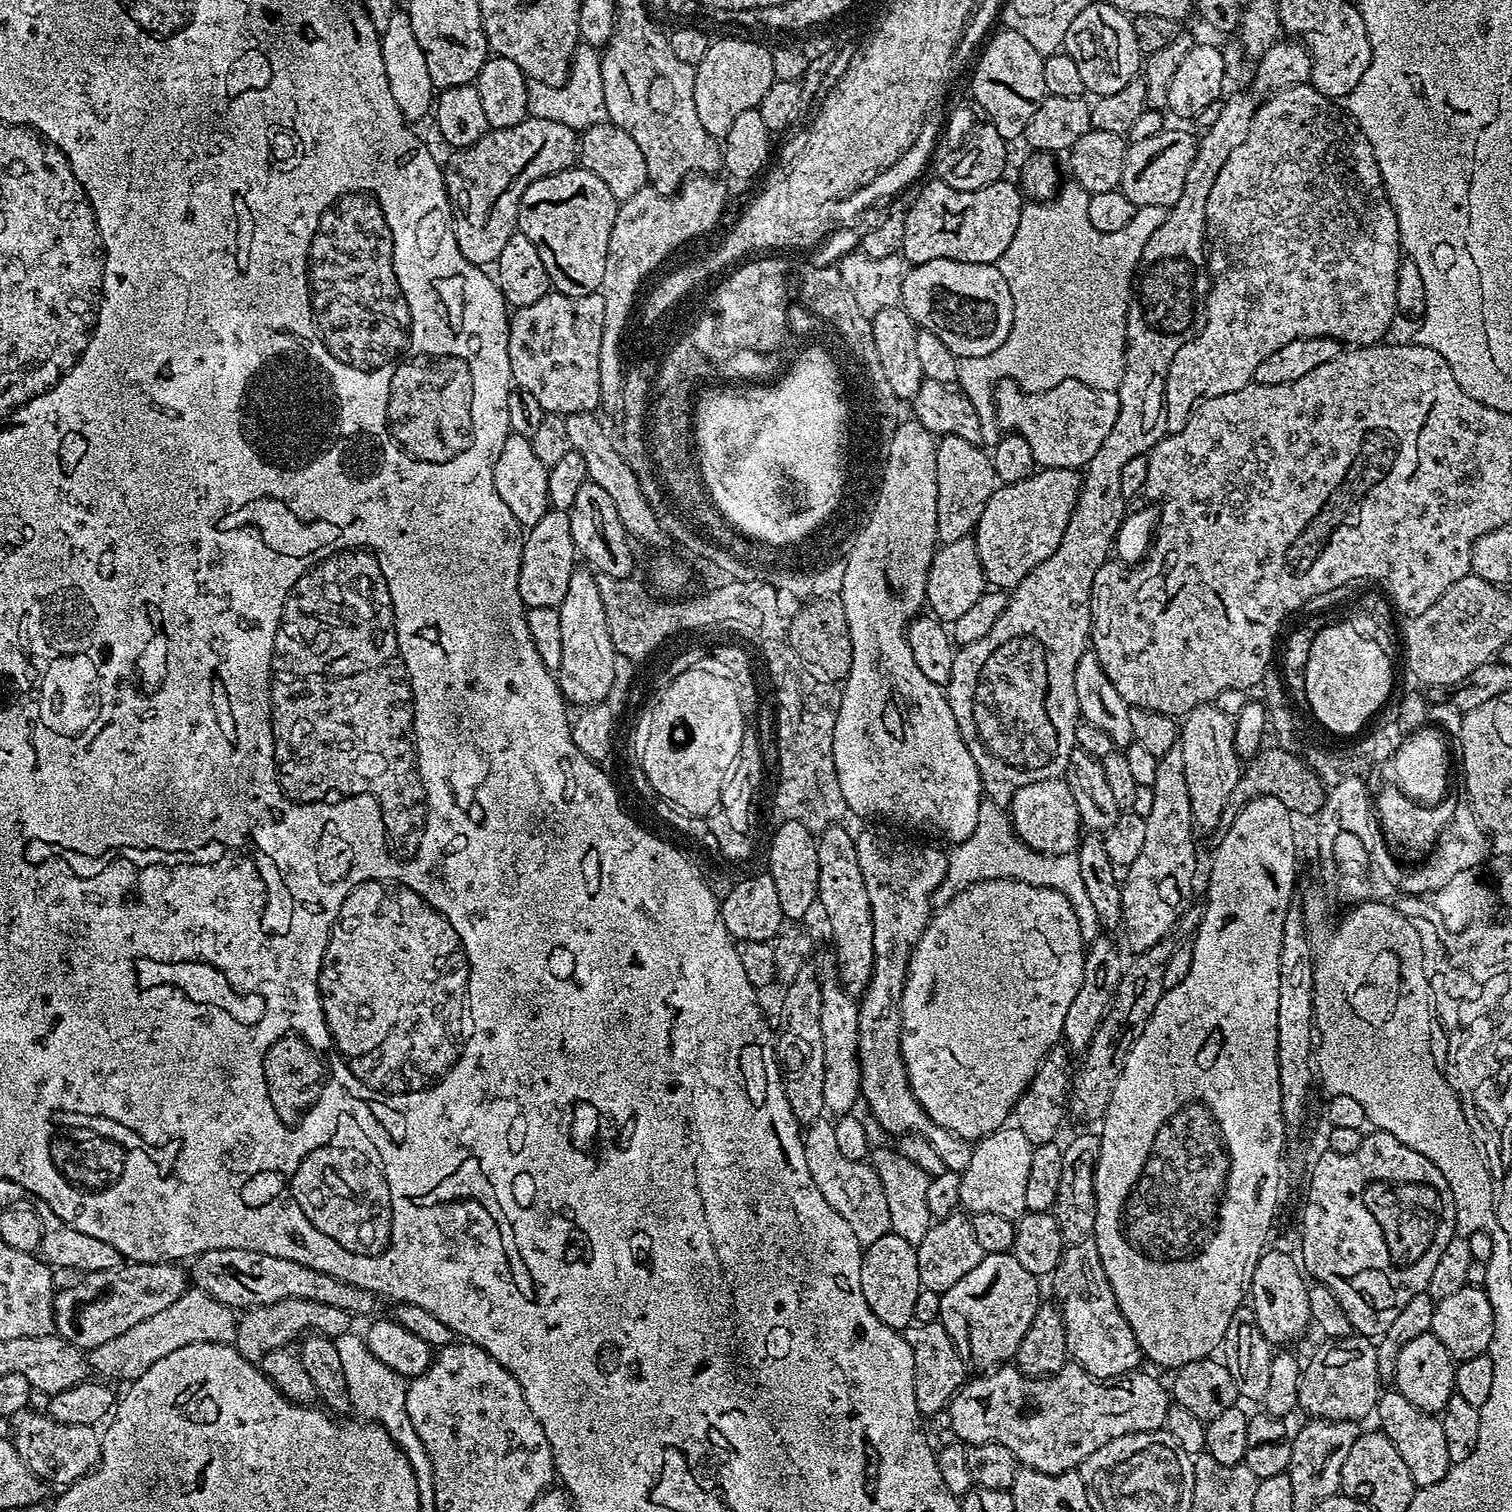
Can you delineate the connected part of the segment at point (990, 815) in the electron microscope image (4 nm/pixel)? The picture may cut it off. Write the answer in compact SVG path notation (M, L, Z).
M987 798L981 799L980 805L984 807L984 812L978 810L978 816L984 816L984 875L982 875L982 880L1021 880L1027 884L1053 888L1066 894L1066 898L1078 914L1080 929L1085 941L1095 940L1098 935L1096 911L1094 906L1090 906L1090 897L1086 895L1086 886L1082 882L1076 855L1051 856L1026 846L1026 842L1017 838L1009 813L1001 805L994 804Z

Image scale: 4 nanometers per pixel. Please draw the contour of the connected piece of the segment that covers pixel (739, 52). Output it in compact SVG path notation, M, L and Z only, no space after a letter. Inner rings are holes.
M713 39L706 50L706 58L702 58L695 69L694 106L698 109L698 119L702 121L706 134L717 138L728 133L738 114L759 108L762 94L770 90L776 79L771 51L752 40Z

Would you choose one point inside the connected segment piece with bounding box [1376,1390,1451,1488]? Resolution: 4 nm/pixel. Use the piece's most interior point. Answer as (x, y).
(1418, 1436)

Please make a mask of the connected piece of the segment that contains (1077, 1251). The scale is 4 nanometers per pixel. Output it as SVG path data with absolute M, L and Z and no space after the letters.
M1089 1238L1077 1244L1067 1245L1064 1249L1064 1257L1060 1259L1060 1264L1050 1277L1050 1283L1052 1283L1053 1290L1056 1291L1055 1303L1064 1314L1068 1355L1075 1363L1087 1370L1096 1380L1115 1380L1141 1367L1140 1343L1134 1330L1130 1328L1130 1322L1126 1322L1118 1306L1114 1290L1100 1261L1095 1239Z

